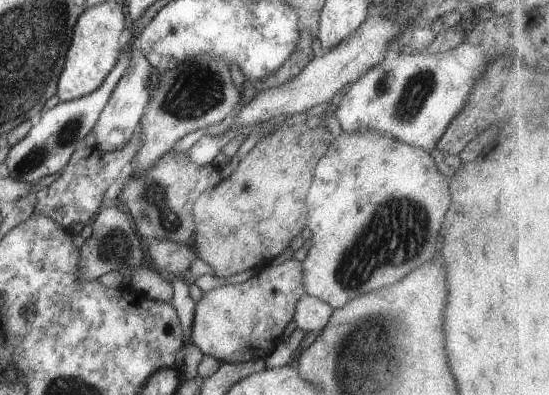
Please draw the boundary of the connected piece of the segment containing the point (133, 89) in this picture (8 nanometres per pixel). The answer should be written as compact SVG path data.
M133 51L130 67L120 78L105 108L101 111L98 121L92 130L97 138L96 148L101 152L115 152L125 148L140 126L140 120L148 102L151 100L151 75L155 72L141 51Z

